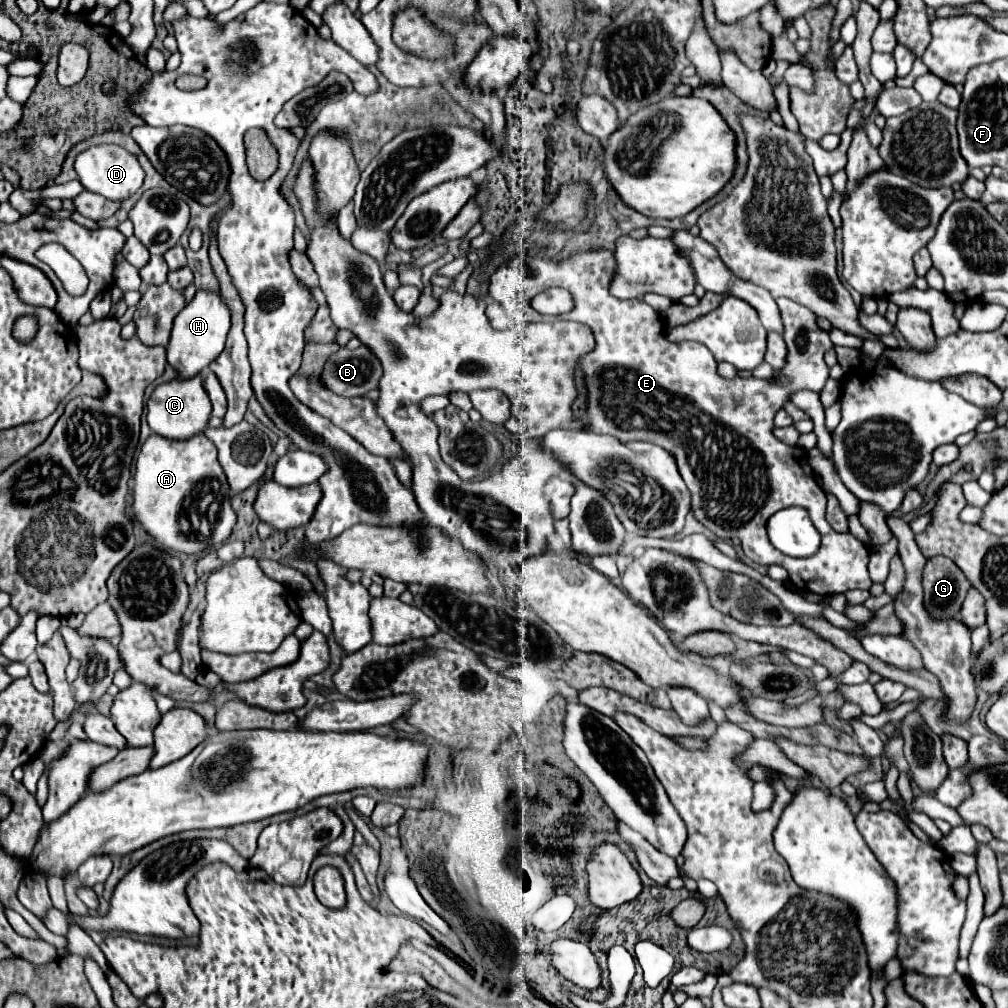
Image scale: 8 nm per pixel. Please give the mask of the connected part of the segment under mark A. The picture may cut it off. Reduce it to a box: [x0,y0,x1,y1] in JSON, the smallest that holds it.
[133,432,235,554]

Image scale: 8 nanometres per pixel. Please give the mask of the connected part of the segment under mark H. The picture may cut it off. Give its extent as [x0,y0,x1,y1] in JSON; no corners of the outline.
[167,290,231,378]

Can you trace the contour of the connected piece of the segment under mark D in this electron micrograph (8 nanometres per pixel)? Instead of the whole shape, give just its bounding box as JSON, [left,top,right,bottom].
[73,144,145,202]

